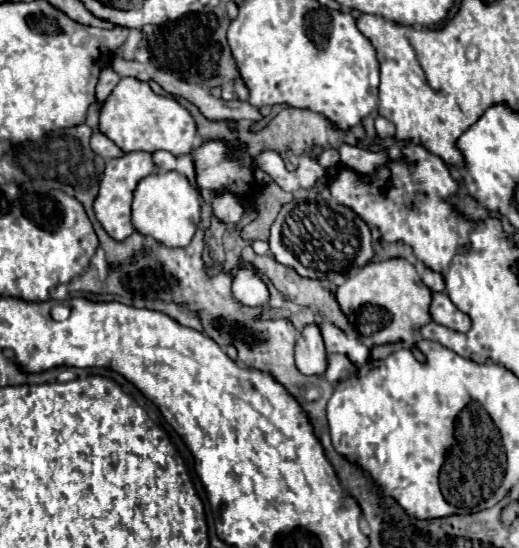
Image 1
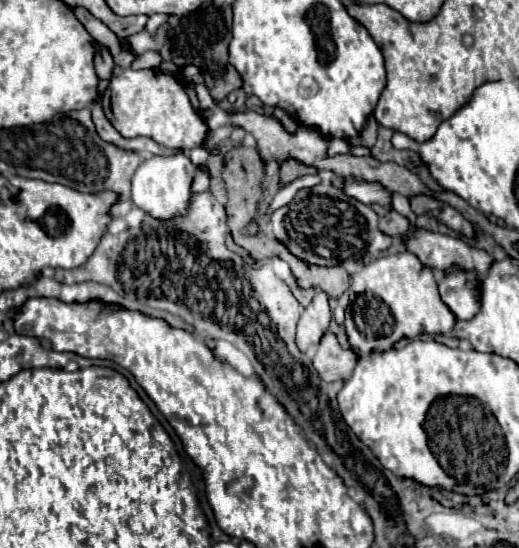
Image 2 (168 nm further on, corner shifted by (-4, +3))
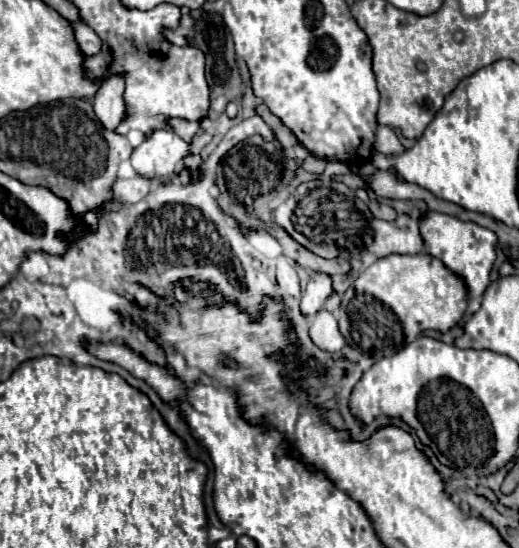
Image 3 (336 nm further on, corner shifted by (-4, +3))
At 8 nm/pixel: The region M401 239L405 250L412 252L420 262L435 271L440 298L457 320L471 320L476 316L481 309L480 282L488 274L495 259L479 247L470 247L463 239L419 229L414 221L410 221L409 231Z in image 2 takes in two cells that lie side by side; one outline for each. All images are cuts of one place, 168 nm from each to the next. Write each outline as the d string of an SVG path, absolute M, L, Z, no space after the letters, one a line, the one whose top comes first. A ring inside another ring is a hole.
M410 221L409 231L402 235L401 239L404 241L405 250L412 252L413 255L420 259L420 262L434 271L461 268L475 270L479 277L485 277L495 261L485 250L483 251L479 247L470 247L469 243L466 243L463 239L442 233L434 233L434 231L429 231L428 229L419 229L414 221Z
M450 268L435 271L440 298L457 320L471 320L481 309L480 282L475 270Z

